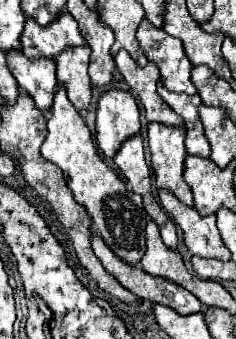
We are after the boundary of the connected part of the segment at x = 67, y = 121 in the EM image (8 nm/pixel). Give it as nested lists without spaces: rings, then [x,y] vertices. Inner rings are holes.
[[[58,84],[54,94],[54,104],[50,108],[48,134],[42,144],[42,156],[62,168],[64,178],[76,202],[86,208],[94,228],[110,246],[110,250],[118,254],[122,260],[130,264],[138,264],[146,250],[144,228],[148,222],[148,214],[146,210],[142,210],[142,198],[138,194],[130,194],[120,174],[114,168],[110,168],[104,162],[104,158],[98,154],[98,148],[92,140],[88,126],[84,124],[82,116],[72,106],[72,102],[68,100],[66,88],[62,84]]]

